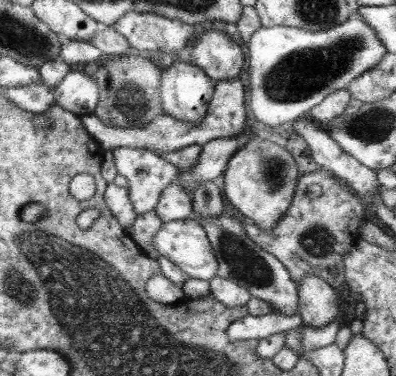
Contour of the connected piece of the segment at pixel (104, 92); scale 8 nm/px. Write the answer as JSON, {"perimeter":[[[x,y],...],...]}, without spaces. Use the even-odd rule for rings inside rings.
{"perimeter":[[[105,56],[94,75],[100,92],[97,108],[92,113],[107,126],[143,128],[144,124],[164,113],[160,96],[161,75],[162,70],[148,57]]]}

